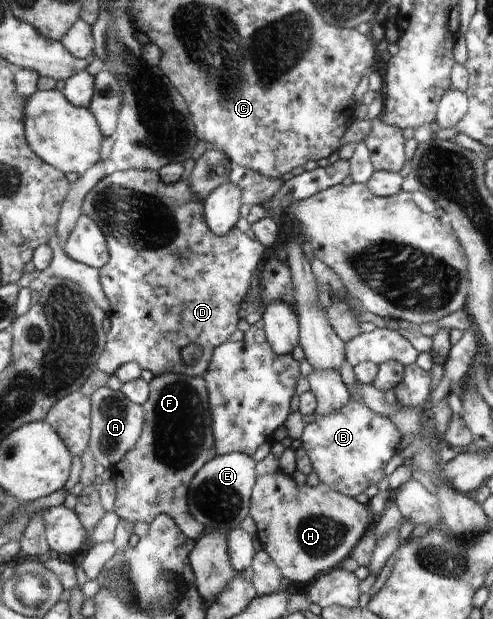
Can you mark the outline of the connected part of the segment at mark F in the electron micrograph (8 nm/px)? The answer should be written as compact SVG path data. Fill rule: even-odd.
M172 372L154 376L143 409L148 409L148 425L144 425L144 437L139 437L140 445L111 468L116 483L113 510L120 519L131 523L149 524L160 514L168 515L184 535L198 540L206 527L190 512L188 495L191 481L205 463L217 456L205 379Z

